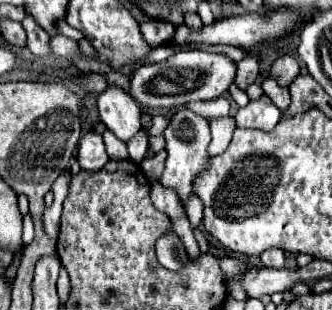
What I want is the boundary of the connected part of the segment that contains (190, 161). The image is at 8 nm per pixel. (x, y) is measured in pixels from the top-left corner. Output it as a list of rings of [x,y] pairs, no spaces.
[[[180,109],[174,113],[172,123],[166,127],[164,131],[164,139],[166,139],[166,169],[162,173],[160,183],[166,187],[174,187],[180,195],[182,201],[188,199],[188,195],[192,193],[192,177],[196,177],[196,173],[200,173],[200,169],[208,167],[208,153],[206,147],[210,143],[210,123],[206,117],[196,115],[190,109]]]

